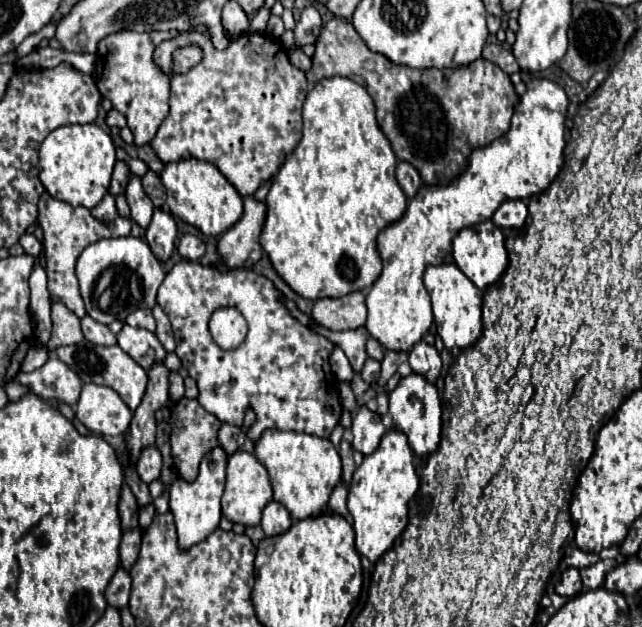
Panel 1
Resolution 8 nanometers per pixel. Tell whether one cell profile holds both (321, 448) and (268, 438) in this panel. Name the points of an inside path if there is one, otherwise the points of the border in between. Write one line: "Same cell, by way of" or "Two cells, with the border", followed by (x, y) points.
Same cell, by way of (292, 458)

